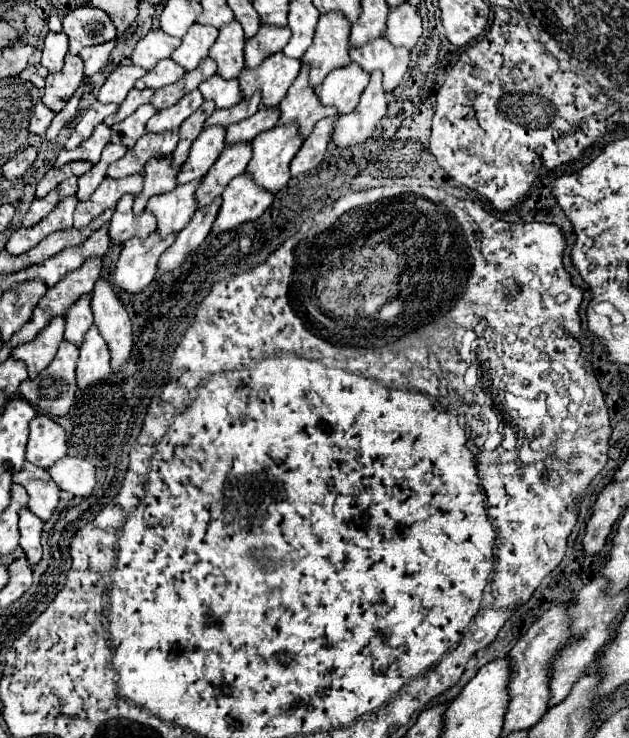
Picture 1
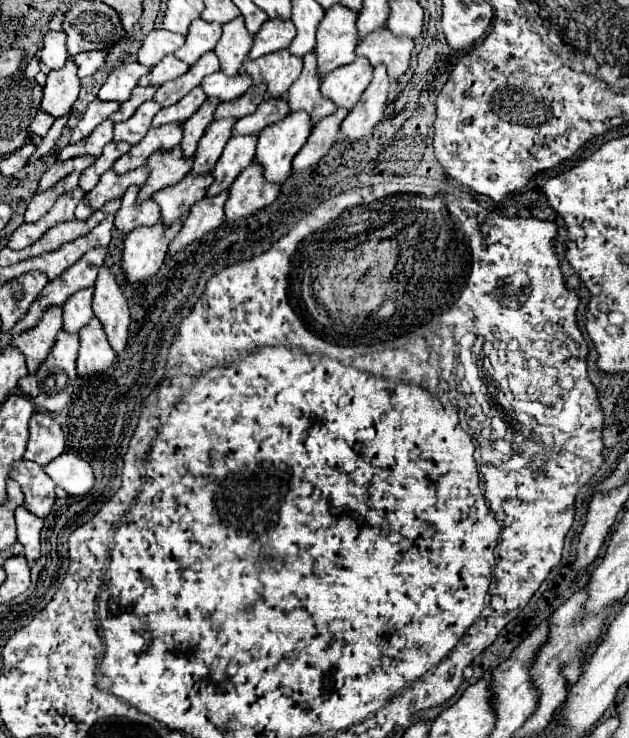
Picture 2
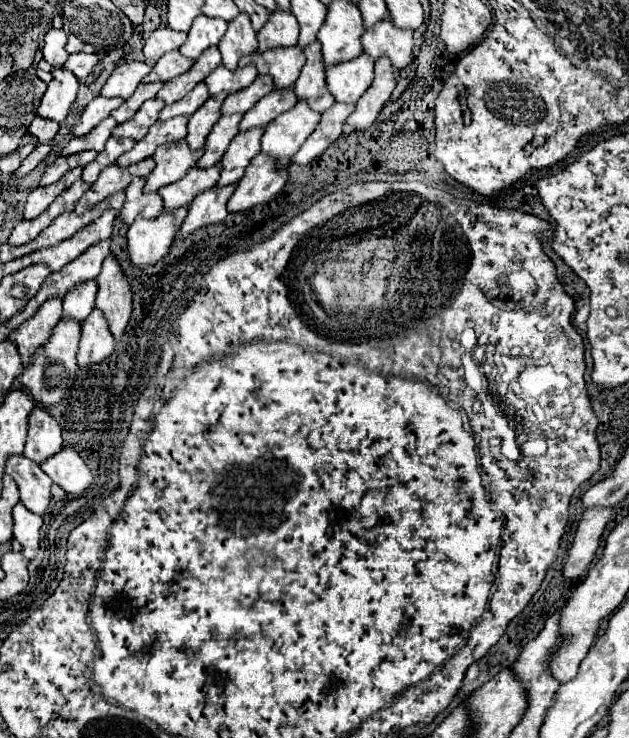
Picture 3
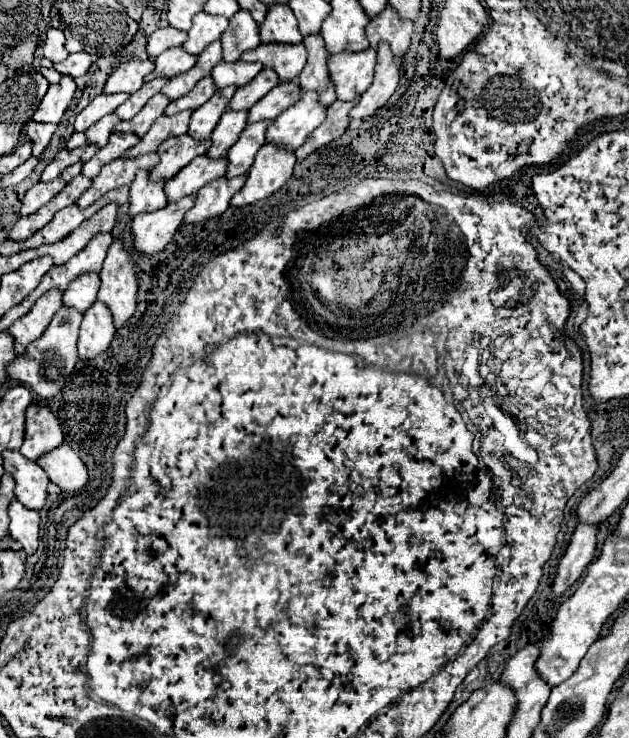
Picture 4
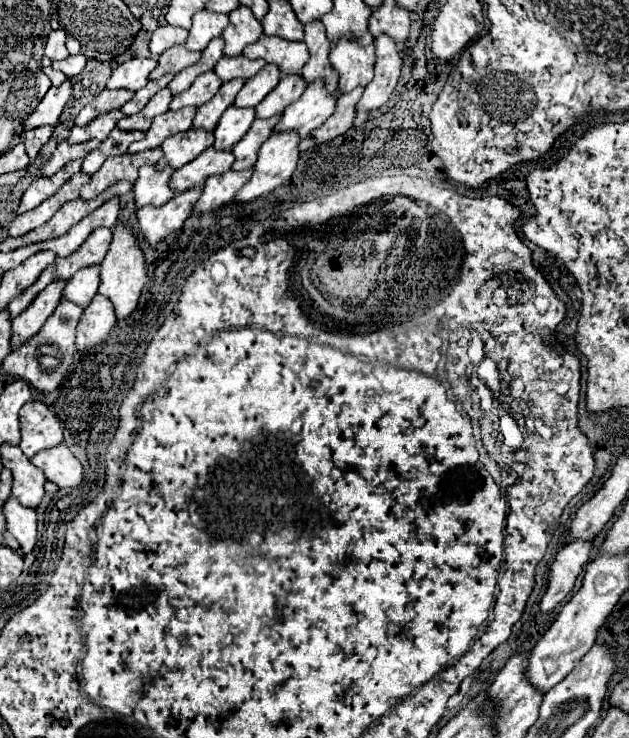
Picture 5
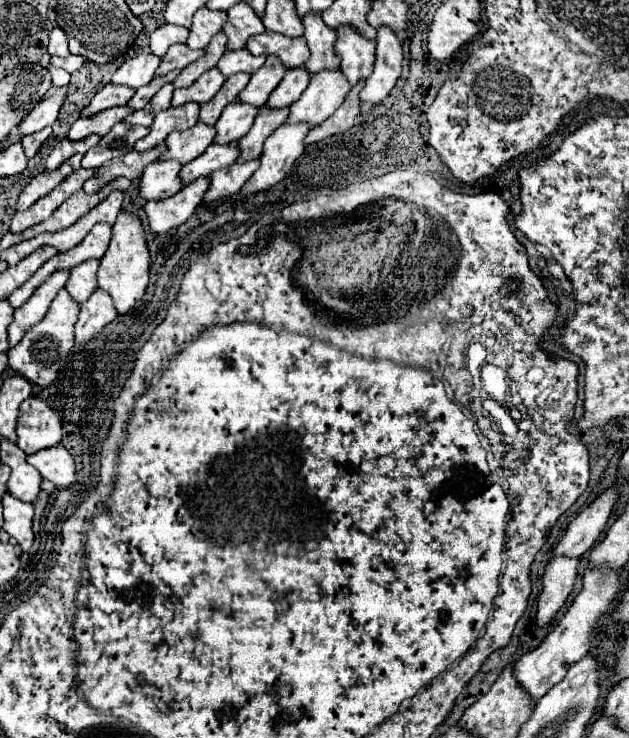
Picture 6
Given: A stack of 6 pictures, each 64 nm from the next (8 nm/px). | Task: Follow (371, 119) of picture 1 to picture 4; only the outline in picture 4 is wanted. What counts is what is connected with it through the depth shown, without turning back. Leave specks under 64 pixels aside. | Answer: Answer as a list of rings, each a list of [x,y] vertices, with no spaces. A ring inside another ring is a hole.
[[[380,44],[374,82],[360,96],[360,102],[350,112],[350,118],[362,118],[362,120],[366,120],[366,118],[374,116],[376,110],[382,108],[388,102],[388,98],[394,94],[394,90],[398,86],[398,80],[400,80],[400,68],[398,68],[396,60],[392,58],[392,52],[388,50],[388,46]]]

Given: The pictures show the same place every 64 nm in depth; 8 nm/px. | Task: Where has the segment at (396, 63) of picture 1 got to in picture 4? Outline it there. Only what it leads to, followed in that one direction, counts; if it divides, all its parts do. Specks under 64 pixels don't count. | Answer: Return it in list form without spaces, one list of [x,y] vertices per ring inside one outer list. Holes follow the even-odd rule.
[[[386,6],[386,10],[378,18],[372,18],[368,22],[366,38],[372,50],[378,50],[380,42],[388,42],[394,58],[404,60],[410,50],[412,30],[412,22],[400,22],[400,18],[396,18],[396,10]]]

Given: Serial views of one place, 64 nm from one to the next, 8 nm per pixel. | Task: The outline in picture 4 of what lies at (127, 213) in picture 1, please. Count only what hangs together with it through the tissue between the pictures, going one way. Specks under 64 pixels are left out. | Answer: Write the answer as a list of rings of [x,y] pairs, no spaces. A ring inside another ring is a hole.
[[[148,172],[136,174],[134,182],[130,184],[130,208],[128,208],[128,216],[134,218],[140,212],[154,212],[164,208],[168,202],[164,198],[164,184],[160,186],[152,186],[152,182],[148,182]]]

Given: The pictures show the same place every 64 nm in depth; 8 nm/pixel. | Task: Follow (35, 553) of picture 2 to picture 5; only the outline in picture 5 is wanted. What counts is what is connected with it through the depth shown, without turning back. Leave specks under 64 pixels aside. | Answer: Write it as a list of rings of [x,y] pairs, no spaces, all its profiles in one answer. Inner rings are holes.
[[[16,498],[4,504],[6,530],[20,542],[24,554],[30,554],[36,546],[36,510],[22,506]]]

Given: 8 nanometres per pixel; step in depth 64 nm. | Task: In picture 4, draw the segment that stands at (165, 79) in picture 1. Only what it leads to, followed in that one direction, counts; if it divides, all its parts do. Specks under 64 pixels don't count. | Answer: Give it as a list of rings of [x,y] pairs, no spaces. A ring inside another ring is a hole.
[[[172,48],[172,50],[166,50],[162,52],[156,60],[154,60],[156,68],[154,72],[151,72],[144,78],[144,82],[156,78],[172,78],[172,76],[178,76],[186,70],[190,70],[194,64],[196,64],[196,56],[192,54],[186,54],[182,48]]]

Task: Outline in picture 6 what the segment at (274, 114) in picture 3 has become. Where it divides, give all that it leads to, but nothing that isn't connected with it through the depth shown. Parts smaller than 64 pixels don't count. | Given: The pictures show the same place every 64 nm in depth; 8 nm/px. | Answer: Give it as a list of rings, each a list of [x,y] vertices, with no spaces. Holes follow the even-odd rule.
[[[302,68],[286,70],[282,82],[276,86],[276,90],[270,94],[270,98],[264,106],[272,108],[272,110],[290,106],[292,102],[296,102],[302,96],[308,82],[310,82],[310,74],[306,74],[306,70],[302,70]]]

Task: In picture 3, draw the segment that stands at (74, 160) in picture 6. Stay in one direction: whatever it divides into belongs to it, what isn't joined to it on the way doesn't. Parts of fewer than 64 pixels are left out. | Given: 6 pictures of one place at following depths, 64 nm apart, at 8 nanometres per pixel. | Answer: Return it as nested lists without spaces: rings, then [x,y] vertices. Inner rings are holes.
[[[76,168],[76,170],[70,170],[68,174],[64,174],[64,178],[60,178],[58,182],[54,182],[52,186],[44,186],[44,188],[36,188],[30,192],[28,196],[28,202],[26,202],[26,208],[24,208],[24,218],[26,220],[34,220],[38,218],[54,200],[60,192],[64,192],[66,188],[70,188],[76,180],[80,180],[80,174],[82,174],[82,168]]]

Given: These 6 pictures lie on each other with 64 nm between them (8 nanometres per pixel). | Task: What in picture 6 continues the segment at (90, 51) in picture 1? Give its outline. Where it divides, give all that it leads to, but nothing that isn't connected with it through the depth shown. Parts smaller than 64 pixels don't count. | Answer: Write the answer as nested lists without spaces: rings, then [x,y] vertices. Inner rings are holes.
[[[68,56],[68,58],[50,58],[50,66],[56,66],[56,68],[64,68],[66,72],[76,72],[80,70],[80,66],[84,64],[84,58],[82,56]]]

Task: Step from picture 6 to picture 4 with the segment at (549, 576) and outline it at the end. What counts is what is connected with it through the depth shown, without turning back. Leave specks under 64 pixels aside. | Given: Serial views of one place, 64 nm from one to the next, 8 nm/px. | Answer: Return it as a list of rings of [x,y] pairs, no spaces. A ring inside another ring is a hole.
[[[580,522],[576,526],[576,532],[566,548],[566,554],[562,556],[558,564],[558,574],[552,584],[552,600],[562,596],[570,586],[578,582],[578,578],[584,574],[584,570],[590,566],[594,552],[596,552],[596,534],[600,524]]]

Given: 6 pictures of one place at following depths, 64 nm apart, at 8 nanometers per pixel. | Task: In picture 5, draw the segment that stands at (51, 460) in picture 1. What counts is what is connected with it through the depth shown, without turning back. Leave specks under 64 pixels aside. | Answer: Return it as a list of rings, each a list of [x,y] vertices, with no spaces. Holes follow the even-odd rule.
[[[30,400],[20,410],[20,430],[22,430],[22,452],[32,458],[40,450],[52,448],[62,442],[60,420],[38,400]]]

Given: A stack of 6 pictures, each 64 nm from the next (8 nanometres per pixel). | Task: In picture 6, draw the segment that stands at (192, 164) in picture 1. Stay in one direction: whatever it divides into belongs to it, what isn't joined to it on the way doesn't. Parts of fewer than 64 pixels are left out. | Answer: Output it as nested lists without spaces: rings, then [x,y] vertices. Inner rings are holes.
[[[232,102],[224,108],[220,120],[216,122],[216,144],[230,144],[238,142],[254,124],[254,118],[258,114],[256,106],[248,106],[242,102]]]

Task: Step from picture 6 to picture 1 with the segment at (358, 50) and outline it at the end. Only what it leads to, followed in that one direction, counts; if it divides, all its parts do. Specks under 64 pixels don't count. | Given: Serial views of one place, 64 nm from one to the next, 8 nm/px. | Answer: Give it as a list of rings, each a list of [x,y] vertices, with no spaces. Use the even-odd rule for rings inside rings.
[[[348,64],[340,70],[332,70],[322,86],[316,90],[316,94],[324,106],[334,106],[342,116],[354,110],[362,90],[368,84],[368,78],[370,76],[360,70],[360,66]]]

